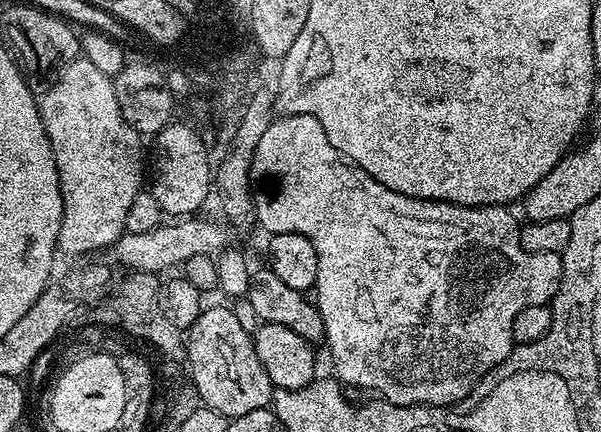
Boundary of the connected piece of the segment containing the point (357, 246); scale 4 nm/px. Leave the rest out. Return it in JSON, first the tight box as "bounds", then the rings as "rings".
{"bounds":[253,115,561,406],"rings":[[[281,115],[263,131],[263,139],[259,139],[259,147],[255,147],[253,160],[253,202],[257,212],[256,224],[266,229],[266,234],[298,233],[311,239],[311,247],[315,247],[315,255],[319,259],[319,275],[315,286],[315,304],[323,319],[325,328],[324,344],[329,344],[329,357],[333,360],[332,372],[342,386],[354,385],[357,389],[370,389],[370,394],[399,405],[435,405],[456,406],[473,391],[474,385],[482,382],[497,365],[503,364],[515,342],[513,324],[515,315],[527,307],[549,305],[561,282],[561,254],[528,253],[521,245],[521,225],[509,214],[510,210],[503,205],[452,205],[446,201],[424,201],[418,197],[408,197],[399,191],[391,191],[383,187],[367,171],[363,171],[352,161],[345,160],[335,147],[331,147],[331,139],[327,139],[327,131],[323,131],[323,123],[311,115]]]}

